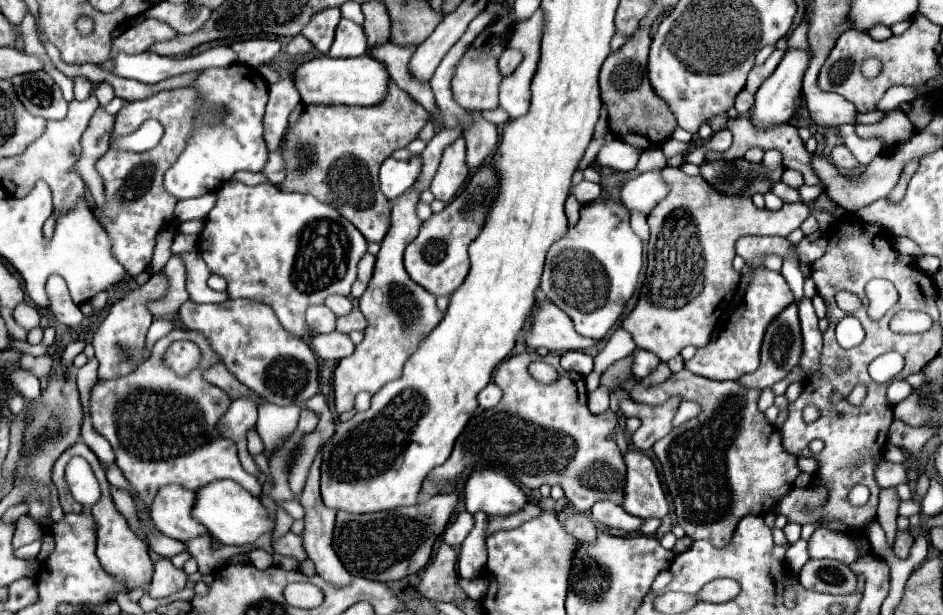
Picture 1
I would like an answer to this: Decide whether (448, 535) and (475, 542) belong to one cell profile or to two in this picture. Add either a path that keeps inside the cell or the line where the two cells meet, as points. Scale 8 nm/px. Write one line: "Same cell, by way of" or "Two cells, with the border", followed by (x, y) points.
Two cells, with the border (458, 550), (462, 546), (462, 543), (465, 541), (465, 538), (471, 533), (471, 530), (474, 528), (474, 515)

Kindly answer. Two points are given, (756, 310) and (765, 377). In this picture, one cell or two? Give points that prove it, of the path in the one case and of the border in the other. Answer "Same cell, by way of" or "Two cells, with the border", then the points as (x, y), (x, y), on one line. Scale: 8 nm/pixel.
Two cells, with the border (738, 381), (741, 376), (754, 372), (759, 367), (761, 344), (768, 323), (771, 323), (773, 318), (778, 316), (789, 304), (795, 302)

